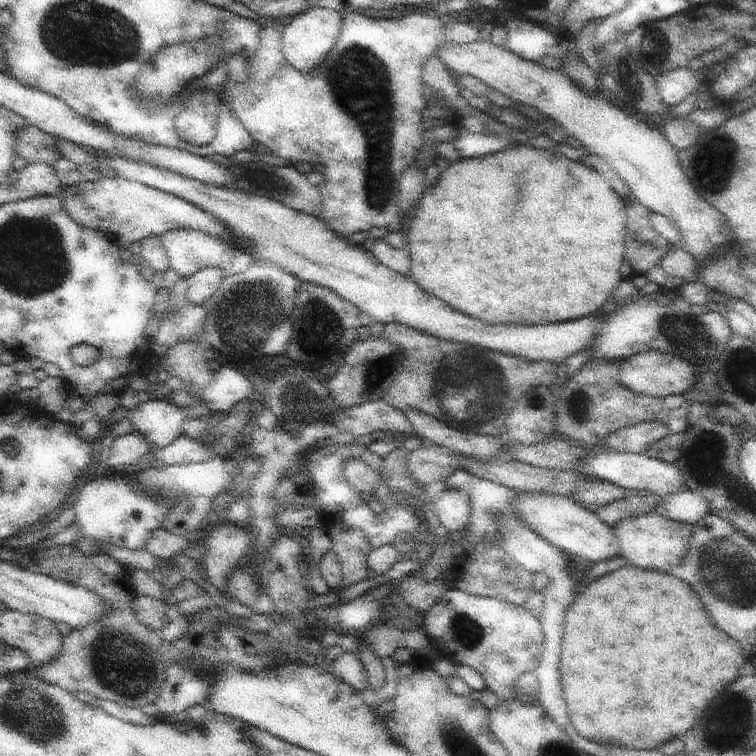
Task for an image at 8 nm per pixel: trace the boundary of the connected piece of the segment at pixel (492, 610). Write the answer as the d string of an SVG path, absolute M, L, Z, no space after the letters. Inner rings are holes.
M452 588L424 615L421 630L435 648L440 648L442 658L448 658L456 665L463 664L474 668L485 680L486 689L490 689L502 701L517 698L519 678L526 673L535 672L545 645L540 618L534 617L524 605L515 605L496 597L481 597Z

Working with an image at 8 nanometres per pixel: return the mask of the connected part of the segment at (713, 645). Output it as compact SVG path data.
M634 564L621 567L616 571L601 576L588 586L582 586L578 598L569 606L565 616L564 644L562 644L562 686L568 700L567 712L571 725L585 739L610 746L623 746L631 749L659 749L674 738L682 739L684 734L700 722L704 711L740 676L751 658L741 650L741 646L728 634L718 630L708 614L704 612L698 594L683 580L670 573L645 569Z

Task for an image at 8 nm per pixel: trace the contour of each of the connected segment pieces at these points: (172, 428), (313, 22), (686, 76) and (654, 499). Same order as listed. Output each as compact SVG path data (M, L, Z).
M148 399L141 402L136 409L130 412L131 424L135 427L136 432L145 436L146 440L156 447L165 447L172 444L183 433L183 424L185 418L191 417L206 419L210 416L211 410L206 404L200 402L195 407L179 407L170 402Z
M308 7L304 12L290 18L282 28L281 51L290 66L303 73L316 69L332 52L341 35L343 15L326 7Z
M689 66L669 70L656 79L662 100L671 107L678 106L691 97L702 81L699 74Z
M650 491L635 492L623 499L612 501L595 513L602 519L602 522L614 528L618 521L628 517L636 517L645 515L659 510L661 498Z

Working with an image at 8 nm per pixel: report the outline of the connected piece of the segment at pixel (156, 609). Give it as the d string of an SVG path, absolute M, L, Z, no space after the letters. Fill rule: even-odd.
M137 595L131 607L138 622L152 632L161 634L167 623L168 601L150 595Z

